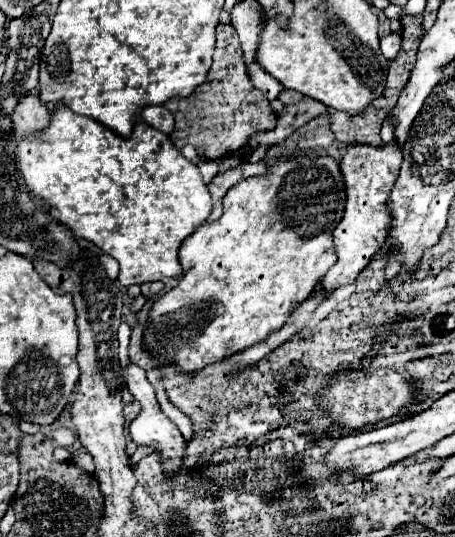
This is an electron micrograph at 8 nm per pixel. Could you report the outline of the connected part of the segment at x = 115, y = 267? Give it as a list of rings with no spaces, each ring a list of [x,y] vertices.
[[[99,254],[99,262],[101,262],[103,268],[107,270],[109,280],[117,280],[117,272],[119,272],[119,264],[117,264],[117,260],[113,260],[113,258],[107,256],[107,254]]]

